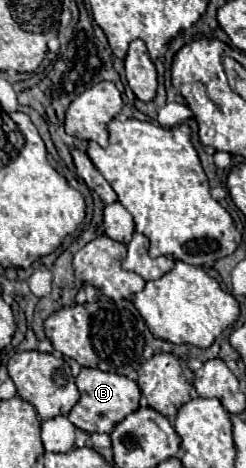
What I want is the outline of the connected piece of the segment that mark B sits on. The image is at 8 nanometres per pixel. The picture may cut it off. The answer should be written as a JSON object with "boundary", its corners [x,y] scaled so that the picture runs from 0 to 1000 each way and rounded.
{"boundary":[[[333,784],[309,806],[309,827],[325,835],[325,857],[276,882],[276,895],[350,925],[455,925],[455,917],[537,878],[561,874],[569,827],[520,806],[431,797],[407,788]]]}

